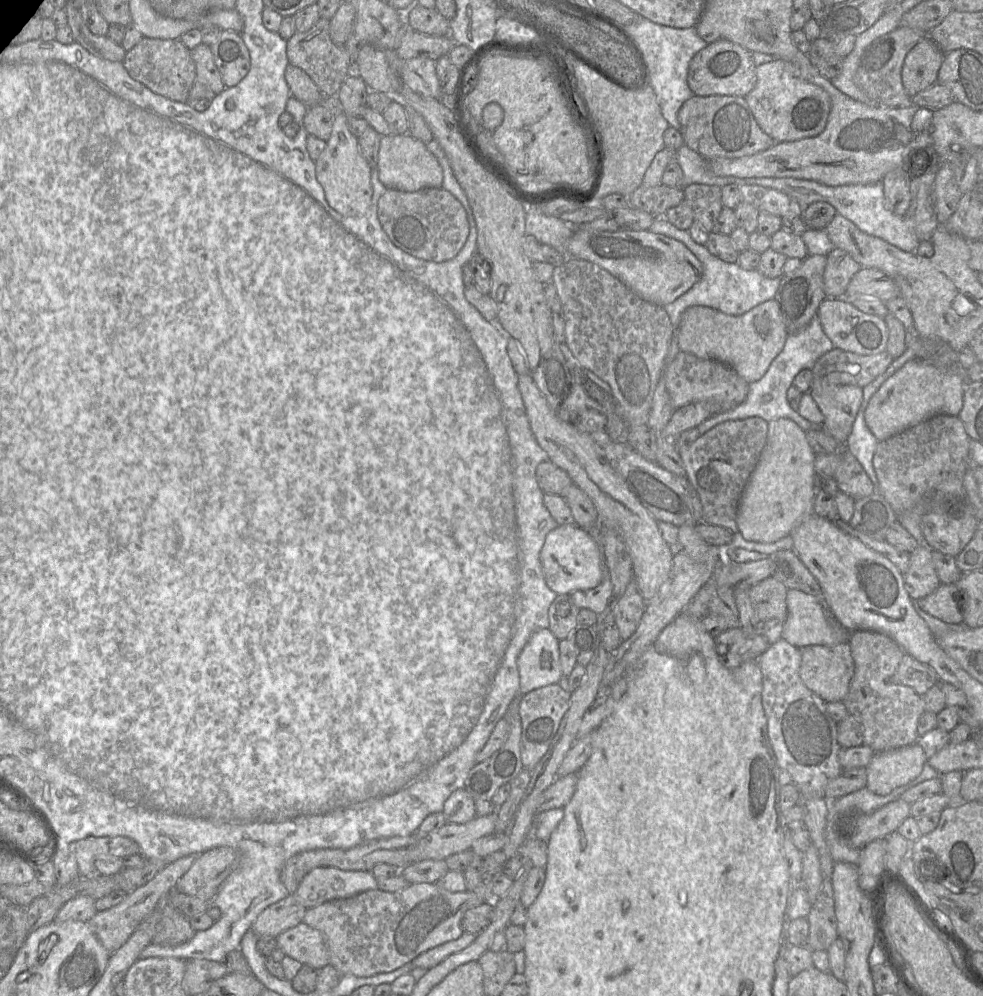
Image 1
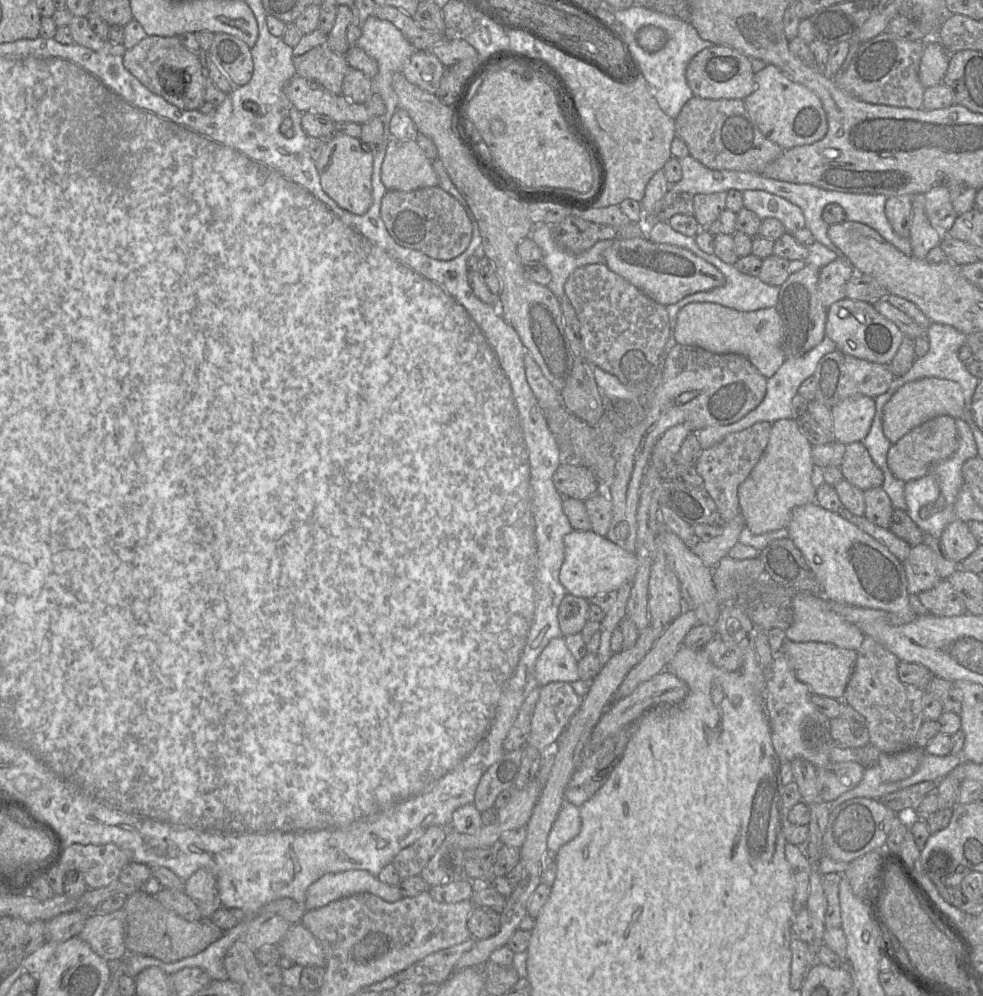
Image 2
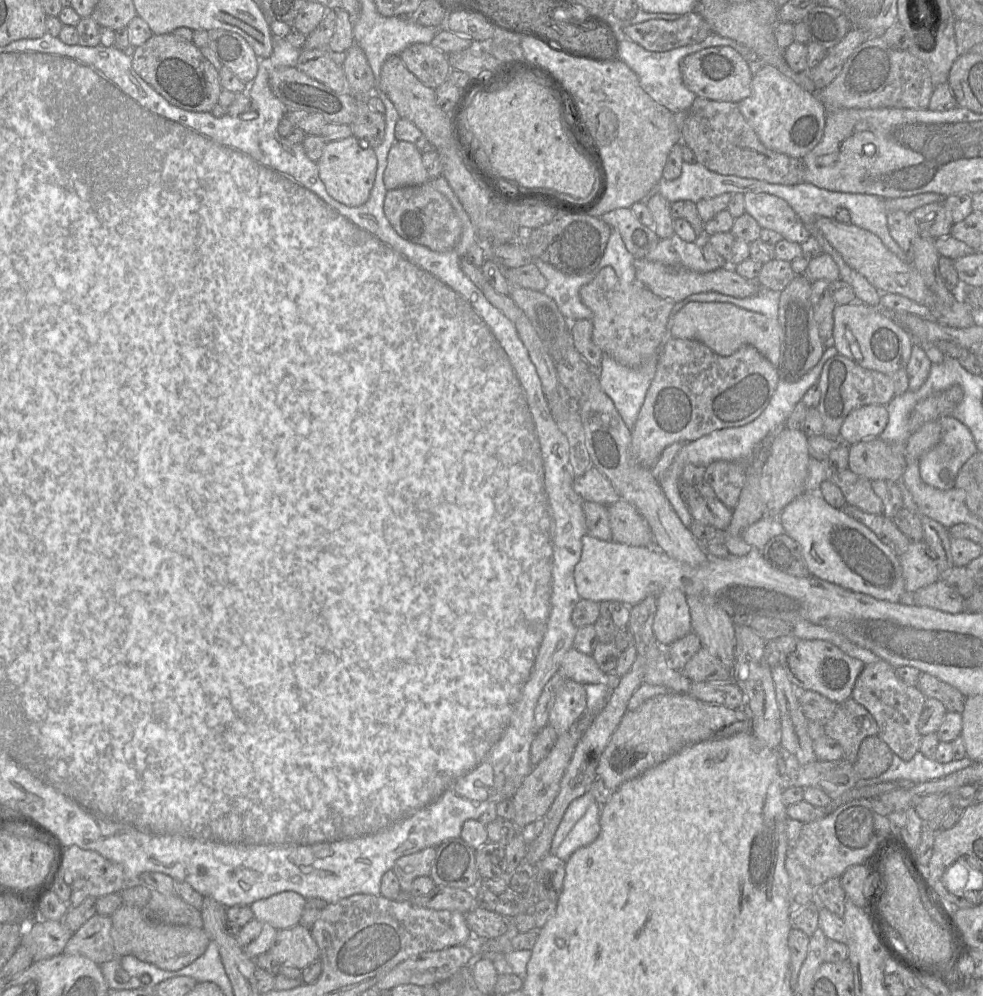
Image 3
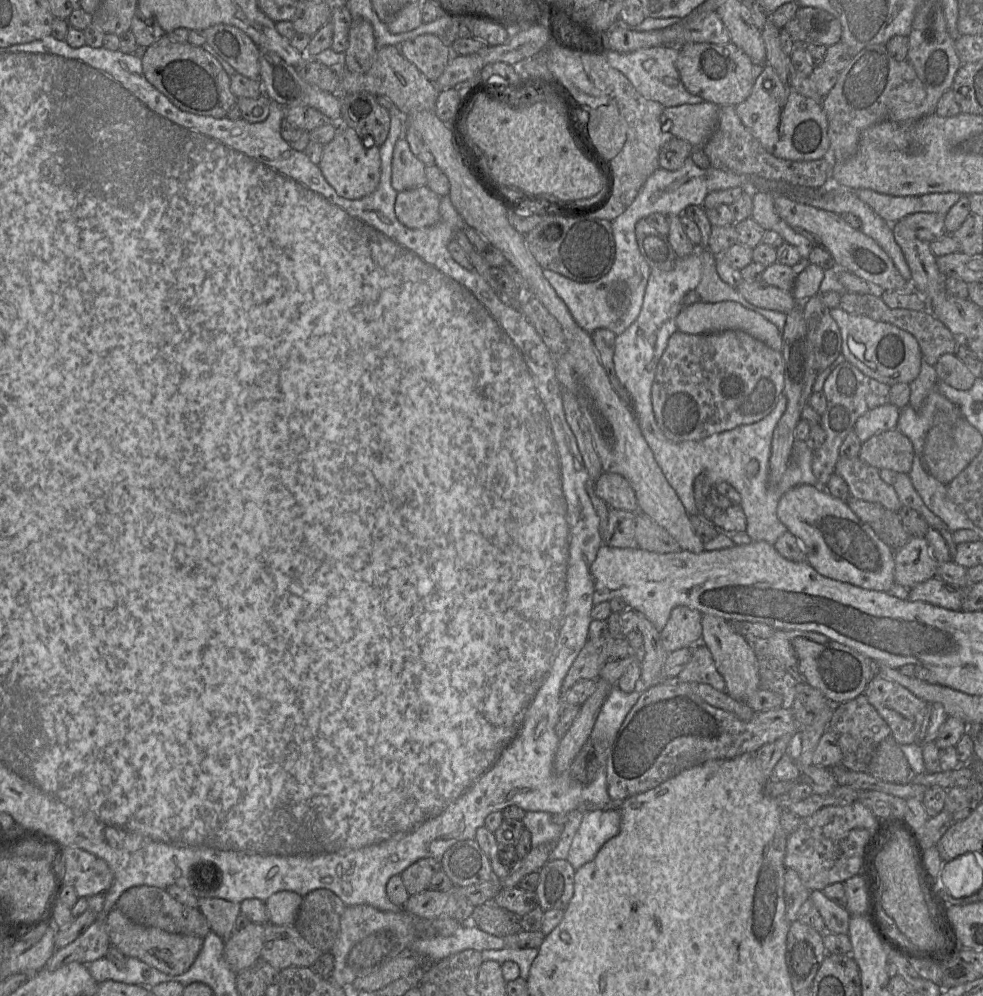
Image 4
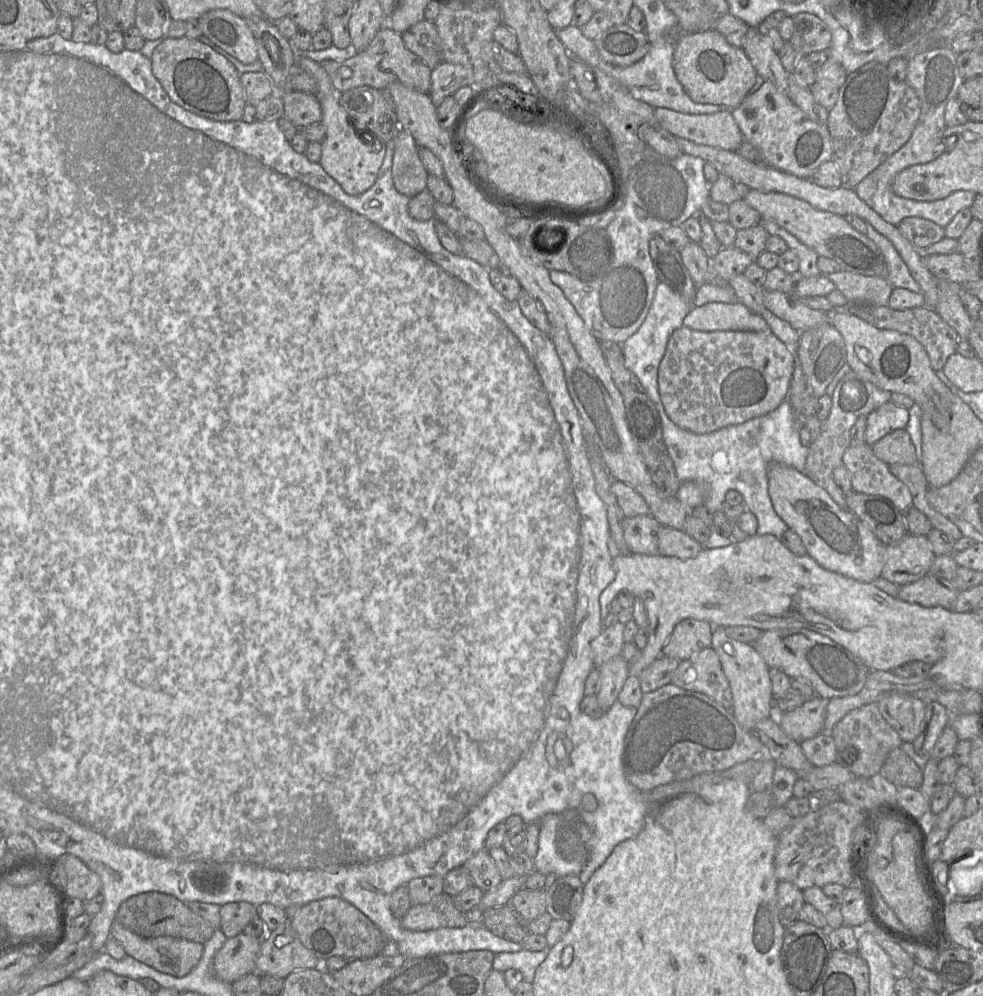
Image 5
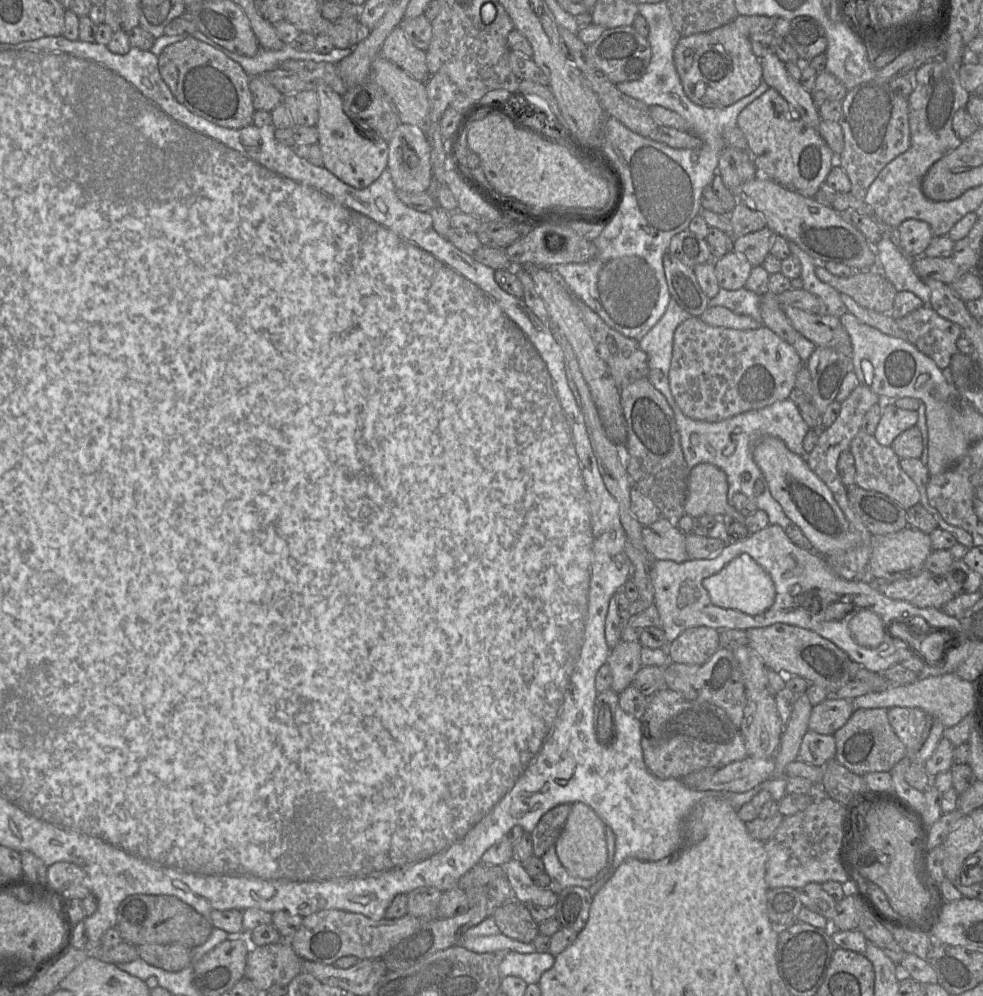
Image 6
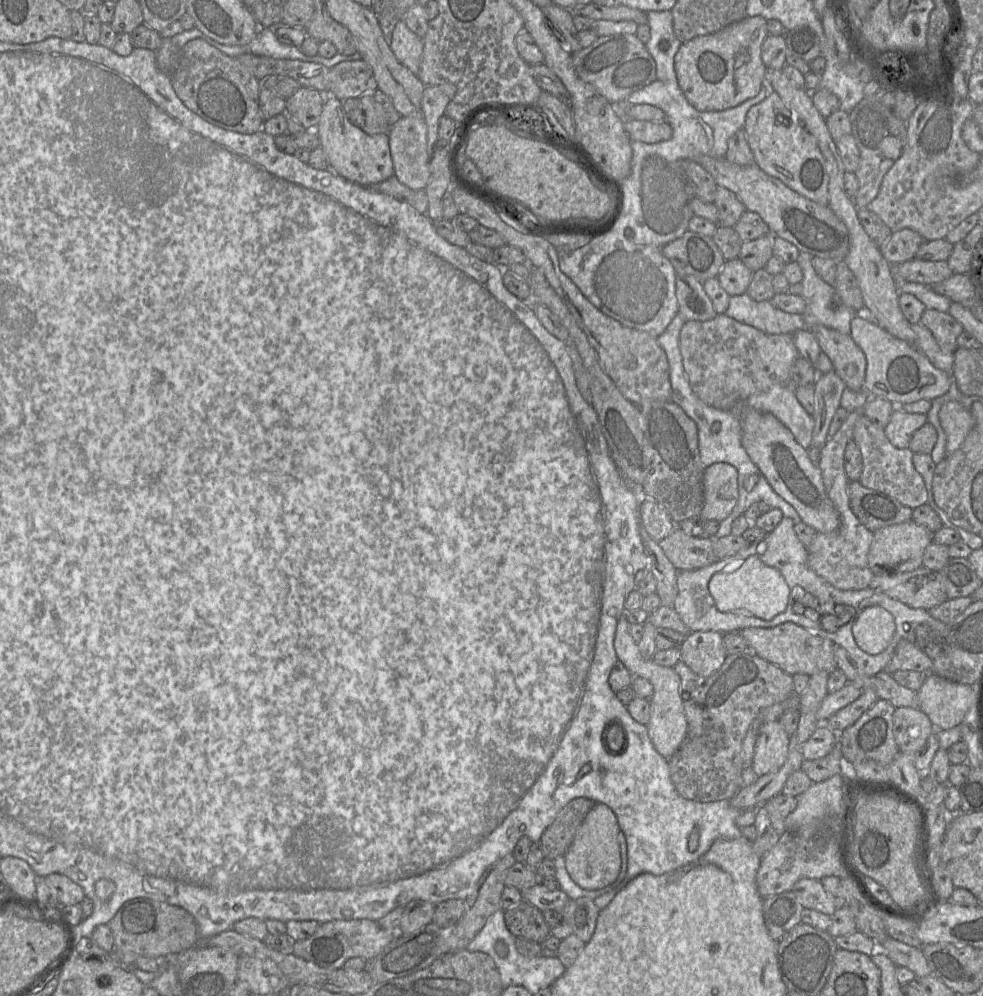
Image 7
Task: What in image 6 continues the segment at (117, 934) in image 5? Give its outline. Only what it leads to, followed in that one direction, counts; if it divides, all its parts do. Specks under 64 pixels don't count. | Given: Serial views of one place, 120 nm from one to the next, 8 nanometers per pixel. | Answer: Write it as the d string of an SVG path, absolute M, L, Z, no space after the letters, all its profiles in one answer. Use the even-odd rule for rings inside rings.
M144 944L137 952L146 963L169 972L182 970L192 959L192 949L182 944Z

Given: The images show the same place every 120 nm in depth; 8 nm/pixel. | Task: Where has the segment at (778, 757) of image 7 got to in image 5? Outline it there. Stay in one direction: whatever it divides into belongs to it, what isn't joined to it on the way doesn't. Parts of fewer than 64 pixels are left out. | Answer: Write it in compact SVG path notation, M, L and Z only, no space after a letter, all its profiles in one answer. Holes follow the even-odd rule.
M715 626L711 648L718 654L722 670L729 681L733 698L731 711L737 722L747 730L752 730L758 721L775 716L771 668L754 645L734 640L727 635L724 627Z

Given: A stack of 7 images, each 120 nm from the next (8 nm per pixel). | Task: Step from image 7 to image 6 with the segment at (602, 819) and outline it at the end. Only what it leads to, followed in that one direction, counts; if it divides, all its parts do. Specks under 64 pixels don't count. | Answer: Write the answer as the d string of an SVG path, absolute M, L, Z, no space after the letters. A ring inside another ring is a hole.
M575 802L571 805L571 811L555 848L560 862L569 874L590 879L596 877L608 864L612 864L615 855L615 835L590 806Z

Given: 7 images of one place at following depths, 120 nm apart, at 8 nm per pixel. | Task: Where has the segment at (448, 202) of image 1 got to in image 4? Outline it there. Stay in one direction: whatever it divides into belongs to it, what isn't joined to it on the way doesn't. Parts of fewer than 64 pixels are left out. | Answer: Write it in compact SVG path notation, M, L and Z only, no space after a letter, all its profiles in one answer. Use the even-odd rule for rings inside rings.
M427 185L397 193L395 214L399 222L409 229L435 225L440 220L440 196Z

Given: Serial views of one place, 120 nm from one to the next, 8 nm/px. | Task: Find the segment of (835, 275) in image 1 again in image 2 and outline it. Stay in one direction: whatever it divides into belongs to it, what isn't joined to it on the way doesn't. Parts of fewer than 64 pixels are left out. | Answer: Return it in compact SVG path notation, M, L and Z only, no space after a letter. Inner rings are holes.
M838 257L820 268L817 288L826 309L845 298L845 286L854 272L855 269L844 257Z

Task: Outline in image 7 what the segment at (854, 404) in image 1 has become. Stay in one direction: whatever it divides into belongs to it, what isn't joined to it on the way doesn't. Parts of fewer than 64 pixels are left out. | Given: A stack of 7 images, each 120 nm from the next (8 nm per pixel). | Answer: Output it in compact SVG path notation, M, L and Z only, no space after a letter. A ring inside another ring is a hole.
M896 407L884 432L893 446L904 449L908 448L914 432L926 423L926 414L907 413Z

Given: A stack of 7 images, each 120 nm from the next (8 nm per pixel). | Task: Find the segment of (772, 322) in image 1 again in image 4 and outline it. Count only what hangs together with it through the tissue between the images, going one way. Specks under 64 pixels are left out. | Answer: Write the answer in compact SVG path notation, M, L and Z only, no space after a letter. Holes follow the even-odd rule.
M721 301L716 303L695 302L683 307L676 317L678 331L689 334L711 334L725 330L741 330L754 338L764 342L776 351L782 351L782 332L776 325L767 320L763 315L745 308L735 301Z

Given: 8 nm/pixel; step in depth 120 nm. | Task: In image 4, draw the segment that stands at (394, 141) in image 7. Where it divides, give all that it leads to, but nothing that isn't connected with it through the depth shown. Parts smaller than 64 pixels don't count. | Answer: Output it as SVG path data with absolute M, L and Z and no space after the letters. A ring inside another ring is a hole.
M405 137L394 145L392 155L391 185L397 191L426 185L426 165L410 150Z

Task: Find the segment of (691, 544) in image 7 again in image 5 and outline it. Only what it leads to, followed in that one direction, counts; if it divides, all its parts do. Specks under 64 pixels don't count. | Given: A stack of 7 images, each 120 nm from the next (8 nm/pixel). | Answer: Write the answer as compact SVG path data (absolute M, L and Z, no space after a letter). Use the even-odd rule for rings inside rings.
M651 515L625 517L622 526L630 552L642 555L659 554L657 533L661 525Z

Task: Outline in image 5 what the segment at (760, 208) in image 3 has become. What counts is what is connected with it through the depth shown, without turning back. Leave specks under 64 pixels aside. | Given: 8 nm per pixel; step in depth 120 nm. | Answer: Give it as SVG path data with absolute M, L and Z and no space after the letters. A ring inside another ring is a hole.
M761 220L762 226L766 229L769 235L778 235L787 244L788 248L793 250L799 258L799 273L802 277L813 277L821 274L817 266L816 252L800 242L794 235L790 234L784 228L774 222Z

